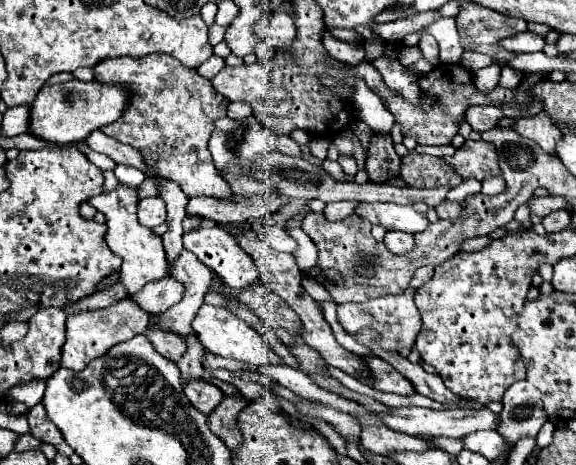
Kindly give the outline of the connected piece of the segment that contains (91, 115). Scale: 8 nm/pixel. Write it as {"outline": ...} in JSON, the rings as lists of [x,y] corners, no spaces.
{"outline":[[[68,81],[62,85],[44,85],[30,105],[30,129],[34,137],[54,143],[68,145],[84,141],[86,135],[94,129],[100,129],[122,115],[122,107],[126,105],[128,89],[124,87],[108,87],[96,81]]]}

